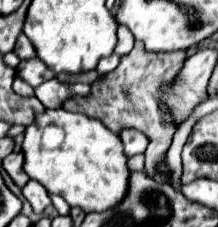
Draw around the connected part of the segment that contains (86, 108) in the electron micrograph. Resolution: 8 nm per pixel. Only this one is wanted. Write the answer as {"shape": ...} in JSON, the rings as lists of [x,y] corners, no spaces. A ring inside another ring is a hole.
{"shape":[[[135,42],[133,50],[125,56],[121,56],[121,62],[113,72],[103,74],[99,80],[95,80],[91,84],[89,96],[69,98],[69,100],[65,100],[63,108],[87,114],[91,118],[99,118],[115,134],[123,132],[125,128],[135,128],[135,130],[143,132],[149,138],[149,146],[145,152],[145,172],[159,184],[167,184],[169,178],[163,172],[159,172],[159,164],[165,160],[177,128],[175,128],[175,120],[171,120],[171,116],[167,114],[169,110],[163,108],[163,104],[161,104],[161,88],[165,84],[173,84],[177,80],[181,68],[185,64],[185,56],[187,56],[185,50],[151,52],[141,42]]]}

